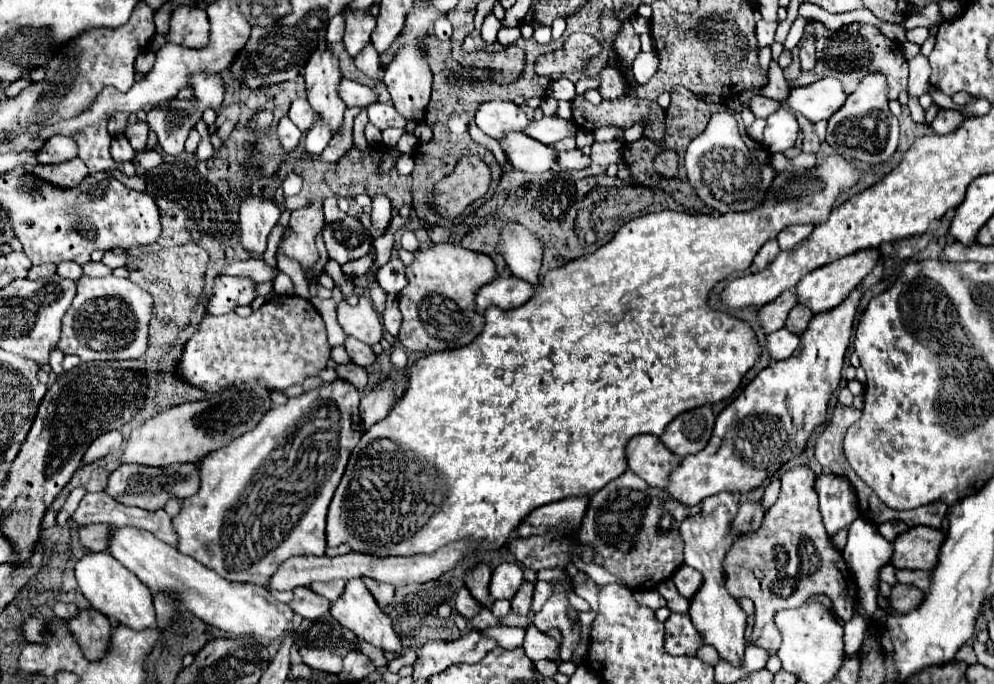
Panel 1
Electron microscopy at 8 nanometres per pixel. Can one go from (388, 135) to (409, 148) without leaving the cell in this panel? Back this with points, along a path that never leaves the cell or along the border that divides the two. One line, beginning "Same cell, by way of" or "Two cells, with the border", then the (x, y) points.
Two cells, with the border (395, 148), (397, 146), (398, 141), (400, 140), (400, 137), (409, 131)

